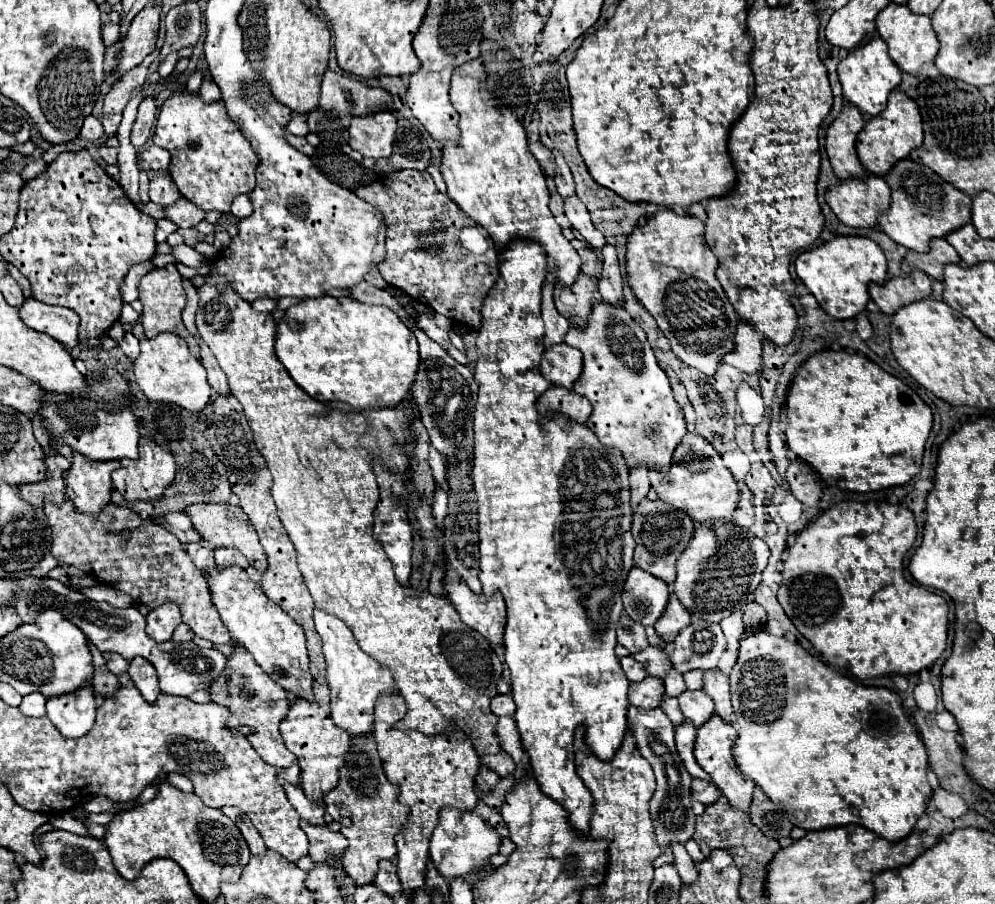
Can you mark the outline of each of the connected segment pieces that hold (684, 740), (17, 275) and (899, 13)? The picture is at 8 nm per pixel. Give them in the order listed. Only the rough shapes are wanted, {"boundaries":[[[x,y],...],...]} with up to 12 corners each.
{"boundaries":[[[695,724],[675,728],[677,752],[693,778],[711,780],[693,756]],[[9,266],[9,274],[19,282],[25,298],[31,298],[29,280],[15,268]],[[893,2],[877,16],[899,70],[919,76],[939,40],[929,16]]]}

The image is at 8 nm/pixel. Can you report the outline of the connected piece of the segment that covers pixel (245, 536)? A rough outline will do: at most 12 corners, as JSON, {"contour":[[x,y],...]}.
{"contour":[[191,504],[185,514],[203,540],[239,548],[265,572],[267,554],[239,506]]}

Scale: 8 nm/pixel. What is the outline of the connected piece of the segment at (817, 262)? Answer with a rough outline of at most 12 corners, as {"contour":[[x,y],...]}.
{"contour":[[837,236],[795,272],[831,318],[867,308],[887,282],[883,250]]}

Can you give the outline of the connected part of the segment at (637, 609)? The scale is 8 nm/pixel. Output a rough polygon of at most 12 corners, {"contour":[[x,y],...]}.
{"contour":[[633,566],[621,596],[629,618],[653,626],[669,586]]}

